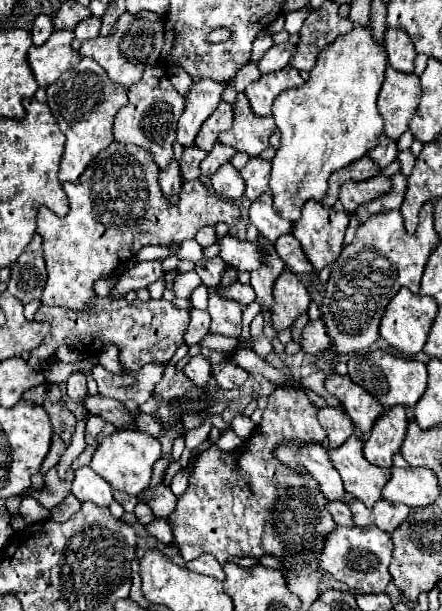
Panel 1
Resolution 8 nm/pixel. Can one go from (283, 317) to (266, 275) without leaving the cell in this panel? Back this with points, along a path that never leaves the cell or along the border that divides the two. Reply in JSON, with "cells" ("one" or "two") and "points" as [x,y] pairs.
{"cells":"two","points":[[270,314],[272,312],[272,307],[274,304],[273,288],[275,287],[277,278],[279,278],[281,272],[286,268]]}

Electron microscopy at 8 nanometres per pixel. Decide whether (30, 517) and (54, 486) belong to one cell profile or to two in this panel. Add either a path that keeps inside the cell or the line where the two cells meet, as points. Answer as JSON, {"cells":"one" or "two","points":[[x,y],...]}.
{"cells":"two","points":[[26,494],[32,496],[33,498],[36,498],[45,508],[48,508],[50,511]]}

